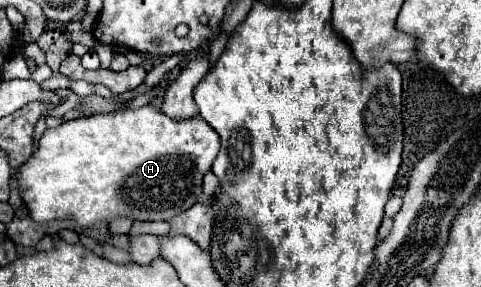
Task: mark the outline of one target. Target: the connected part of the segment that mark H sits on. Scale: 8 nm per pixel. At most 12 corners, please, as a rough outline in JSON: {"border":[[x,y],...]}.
{"border":[[146,104],[48,128],[38,222],[172,220],[220,152]]}

